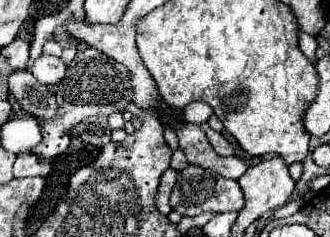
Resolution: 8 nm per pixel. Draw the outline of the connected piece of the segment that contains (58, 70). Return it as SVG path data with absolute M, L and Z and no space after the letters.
M40 55L30 73L42 83L42 85L52 85L52 83L60 83L60 79L66 73L66 65L62 63L60 57L52 57L52 55Z

